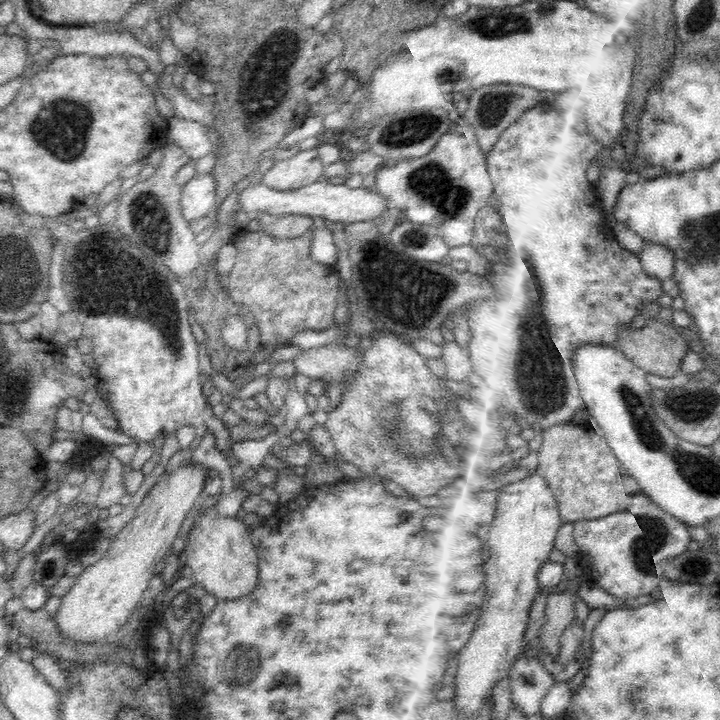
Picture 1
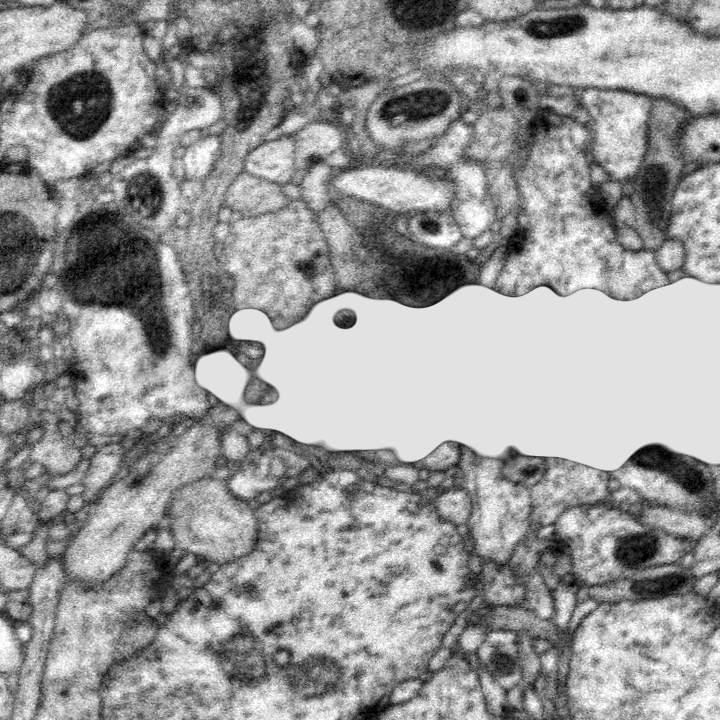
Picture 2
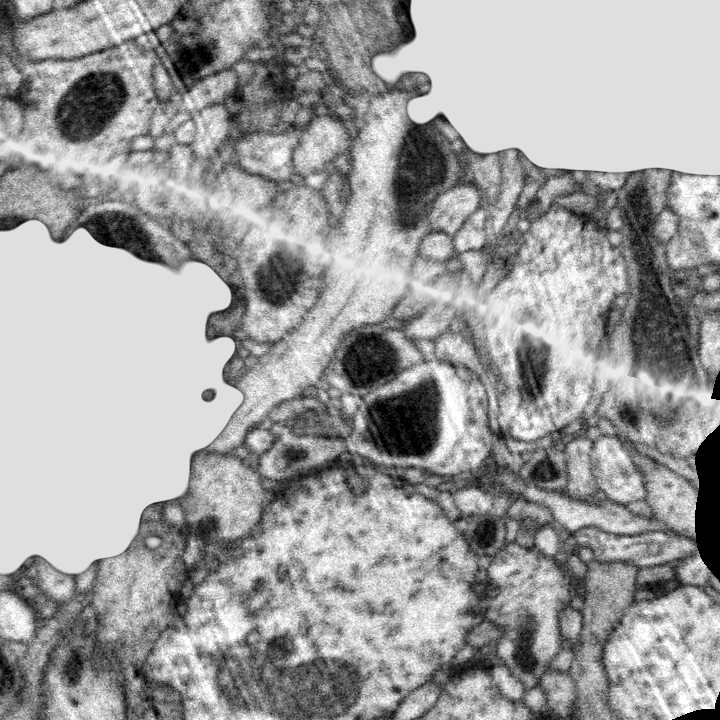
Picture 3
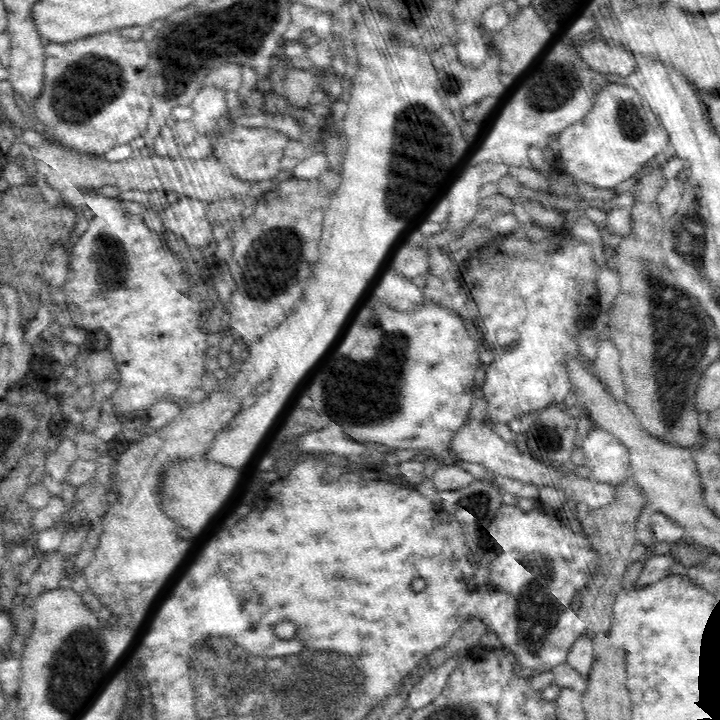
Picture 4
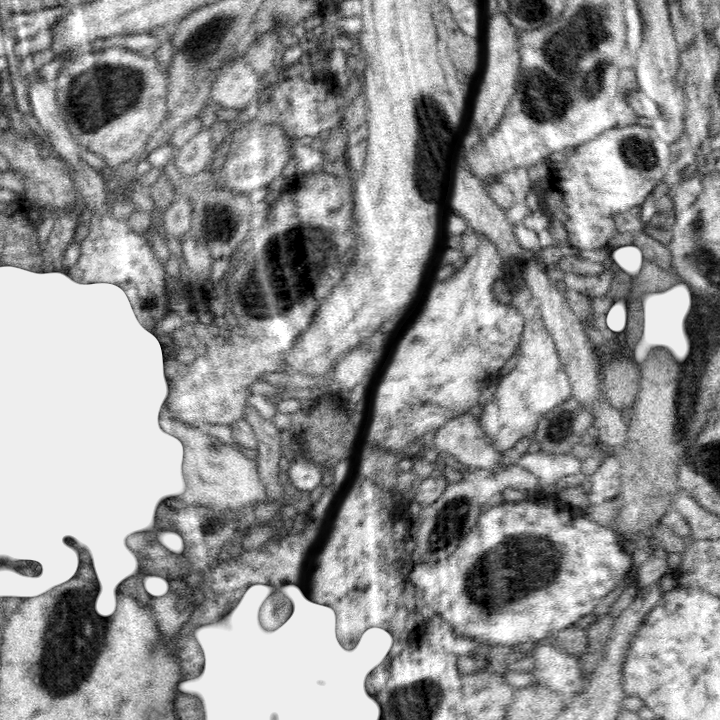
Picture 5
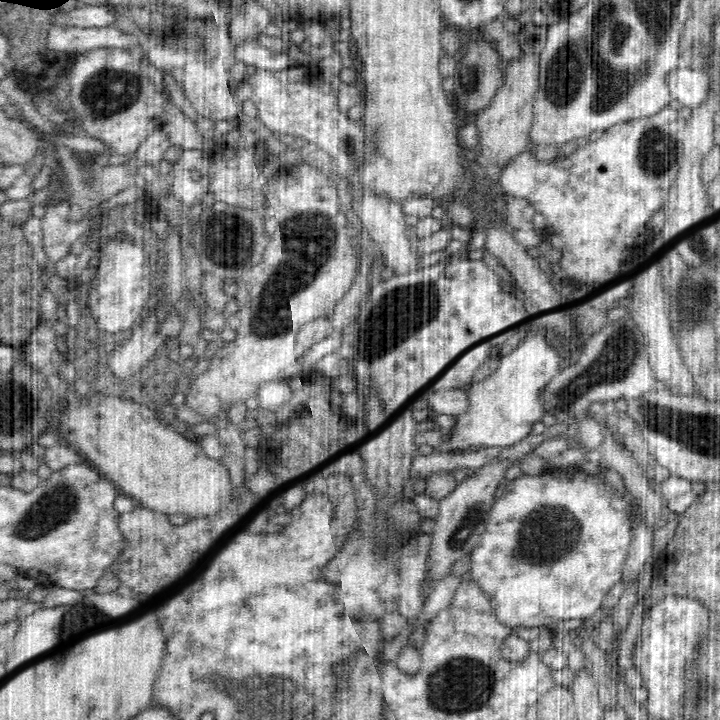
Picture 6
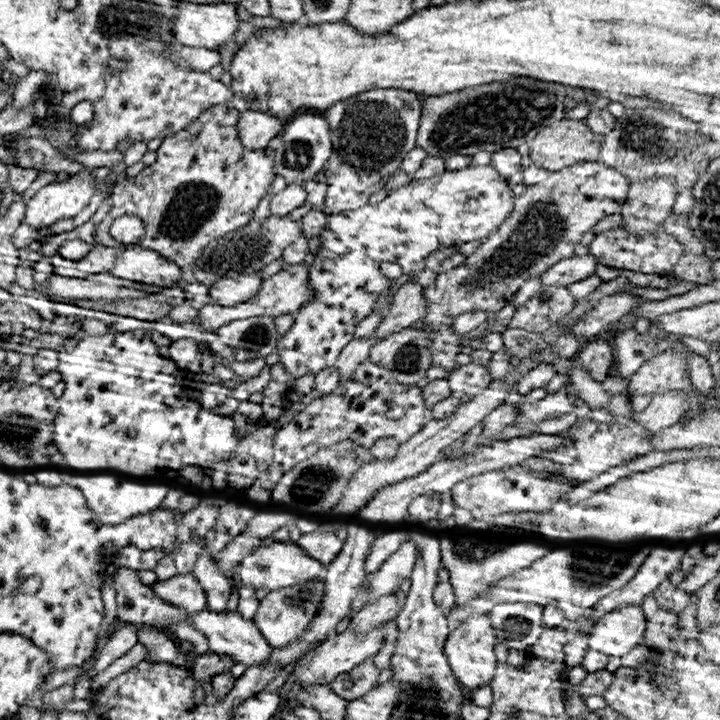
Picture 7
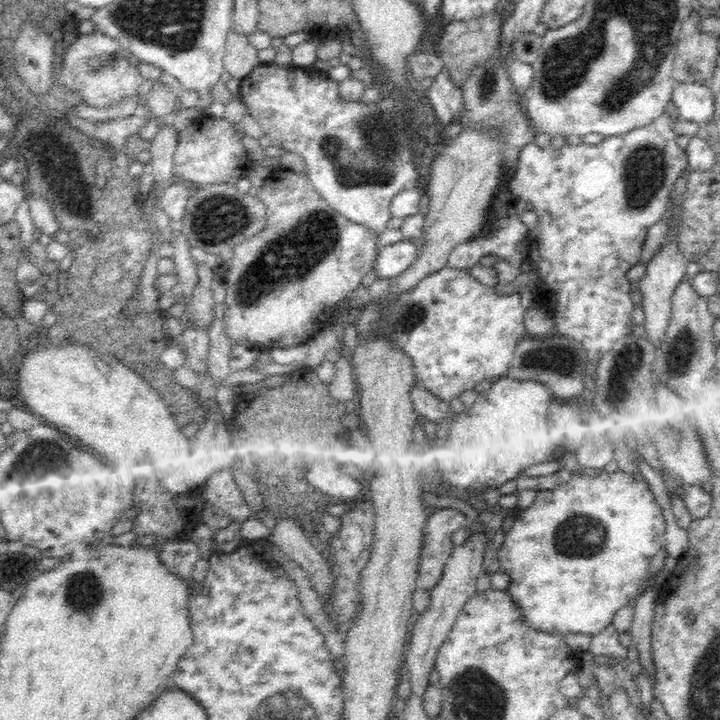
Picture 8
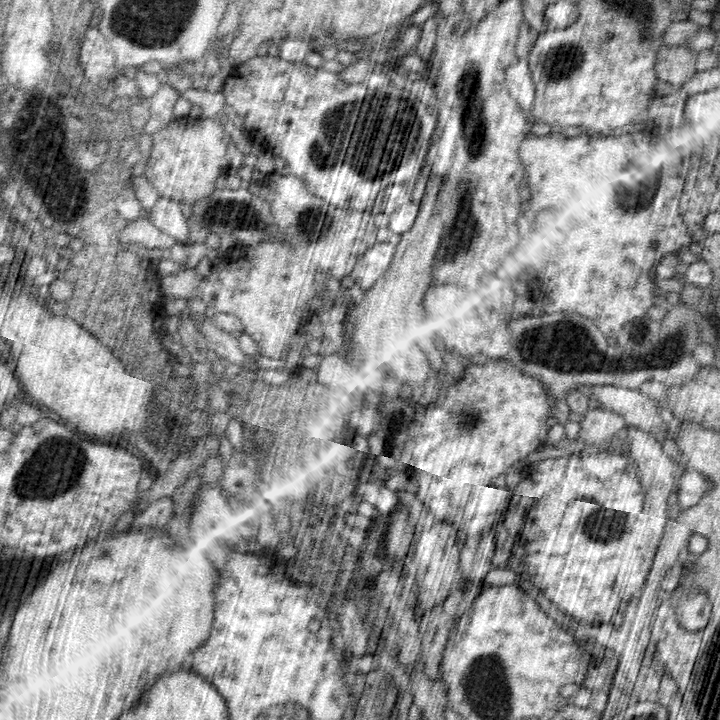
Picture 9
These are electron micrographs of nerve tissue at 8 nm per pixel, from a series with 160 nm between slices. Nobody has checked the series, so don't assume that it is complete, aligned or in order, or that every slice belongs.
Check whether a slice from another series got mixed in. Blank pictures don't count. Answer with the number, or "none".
7

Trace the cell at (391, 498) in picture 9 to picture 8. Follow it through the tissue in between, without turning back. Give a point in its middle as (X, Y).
(326, 477)

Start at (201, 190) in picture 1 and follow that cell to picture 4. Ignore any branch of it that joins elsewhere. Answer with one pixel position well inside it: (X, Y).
(209, 110)

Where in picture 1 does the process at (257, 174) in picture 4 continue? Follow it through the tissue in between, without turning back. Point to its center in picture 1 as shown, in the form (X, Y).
(303, 169)

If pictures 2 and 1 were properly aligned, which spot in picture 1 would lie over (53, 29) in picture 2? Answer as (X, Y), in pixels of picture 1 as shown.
(40, 46)

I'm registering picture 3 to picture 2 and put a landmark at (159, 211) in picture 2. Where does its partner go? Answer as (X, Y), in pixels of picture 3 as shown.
(175, 213)

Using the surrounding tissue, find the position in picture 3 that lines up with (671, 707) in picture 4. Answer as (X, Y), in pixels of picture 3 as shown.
(666, 696)

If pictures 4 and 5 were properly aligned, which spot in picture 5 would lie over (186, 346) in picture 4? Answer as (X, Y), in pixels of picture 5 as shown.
(172, 340)

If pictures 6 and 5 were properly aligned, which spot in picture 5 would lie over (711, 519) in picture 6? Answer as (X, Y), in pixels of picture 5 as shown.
(718, 536)

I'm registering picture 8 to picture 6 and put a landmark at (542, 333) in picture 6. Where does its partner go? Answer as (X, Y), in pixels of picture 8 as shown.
(544, 359)

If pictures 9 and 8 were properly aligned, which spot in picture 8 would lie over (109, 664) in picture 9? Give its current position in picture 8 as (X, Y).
(100, 667)

